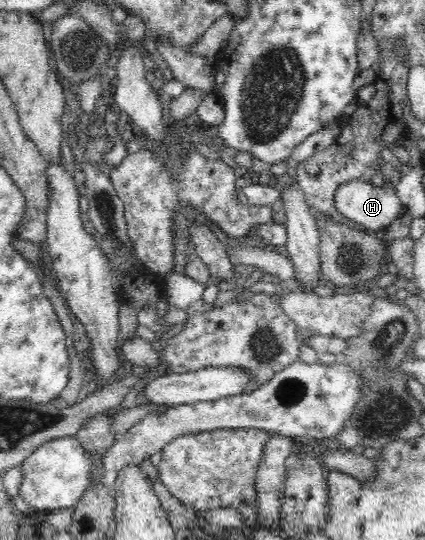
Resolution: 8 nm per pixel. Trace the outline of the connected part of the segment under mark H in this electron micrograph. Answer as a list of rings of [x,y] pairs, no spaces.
[[[364,180],[341,184],[335,192],[335,208],[355,225],[372,233],[385,231],[396,218],[407,212],[395,188],[375,187]]]

